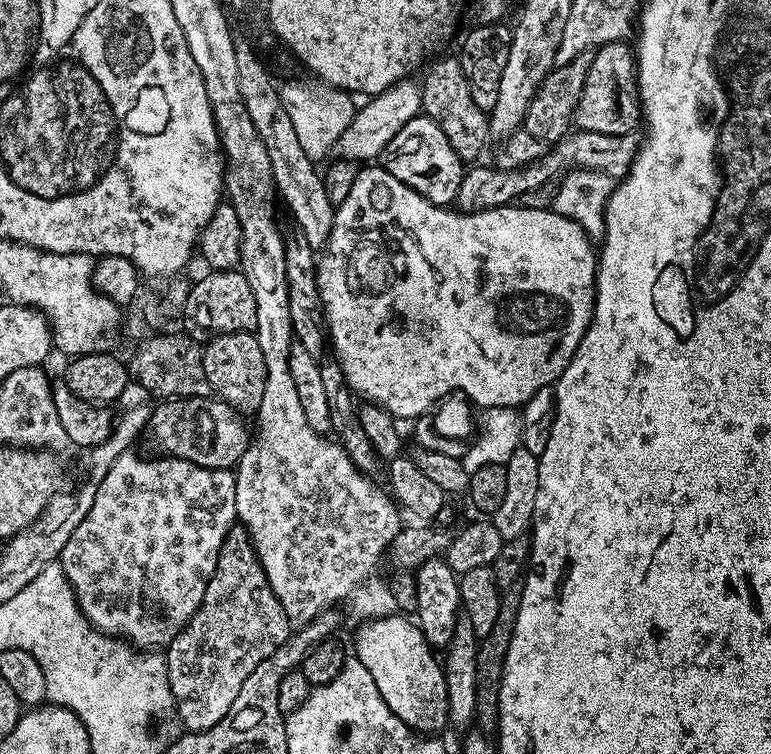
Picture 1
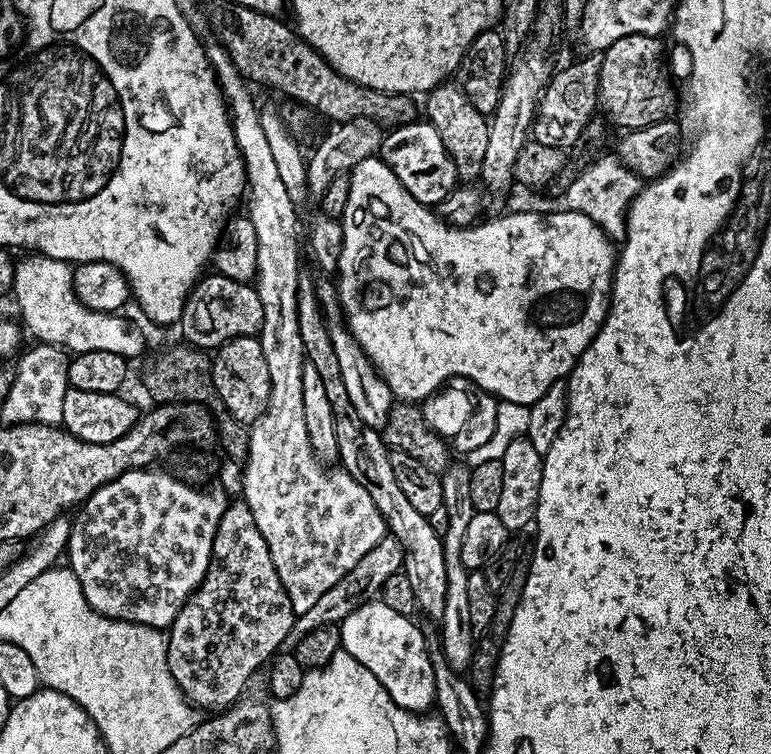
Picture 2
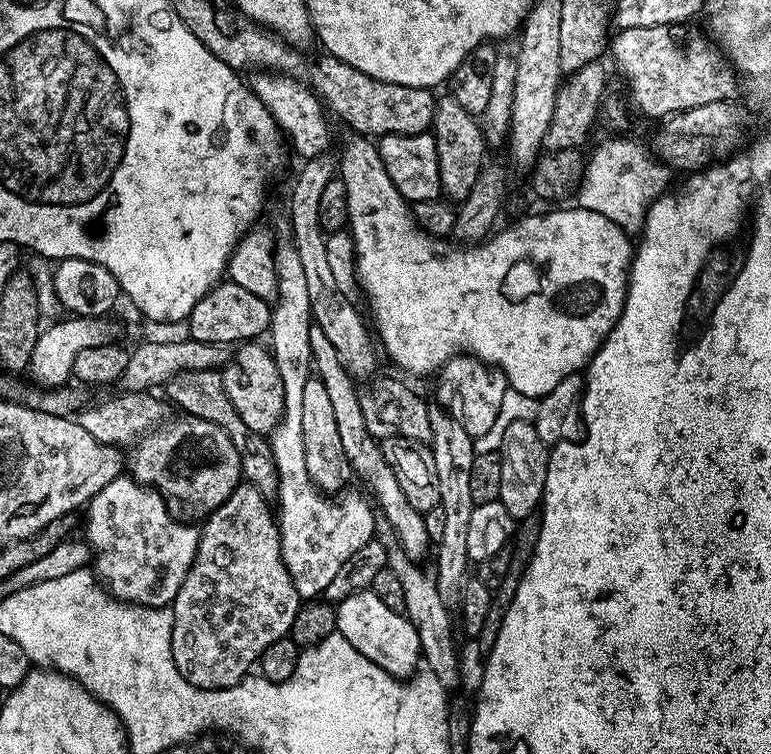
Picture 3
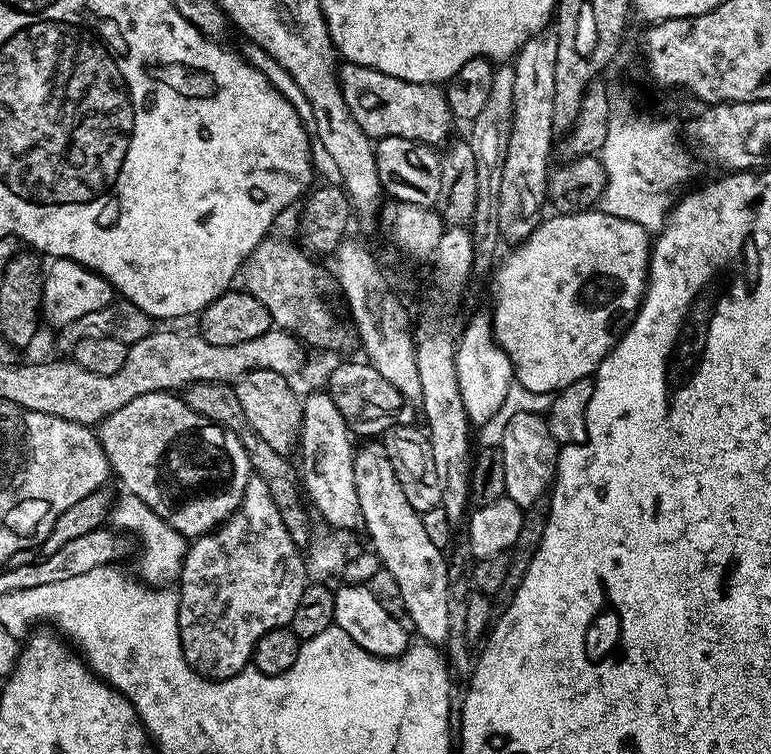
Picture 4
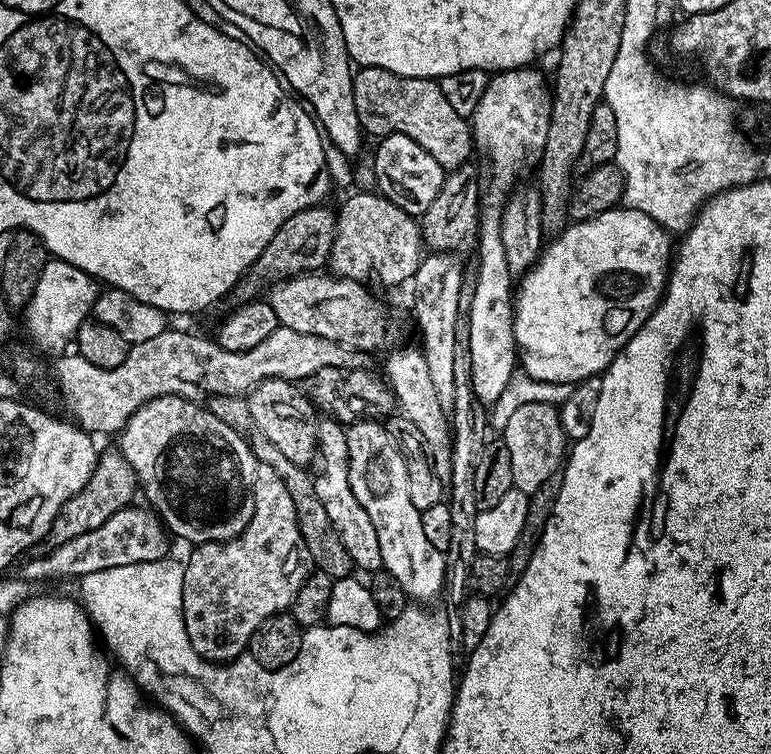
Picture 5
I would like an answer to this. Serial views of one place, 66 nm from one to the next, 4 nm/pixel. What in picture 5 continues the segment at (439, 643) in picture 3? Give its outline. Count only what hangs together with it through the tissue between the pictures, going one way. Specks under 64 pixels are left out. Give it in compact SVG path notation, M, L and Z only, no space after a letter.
M357 420L347 425L346 433L350 490L354 490L358 506L362 506L362 510L370 514L370 522L374 522L383 569L393 575L409 601L420 602L416 600L439 597L445 584L444 553L434 550L434 546L426 542L421 513L414 502L410 502L406 464L395 438L383 423L374 420Z

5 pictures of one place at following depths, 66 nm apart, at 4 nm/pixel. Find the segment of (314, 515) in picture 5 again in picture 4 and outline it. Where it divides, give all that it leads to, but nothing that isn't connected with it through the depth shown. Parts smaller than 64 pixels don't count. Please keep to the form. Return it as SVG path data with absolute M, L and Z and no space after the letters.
M198 382L183 389L182 399L190 406L190 410L200 412L216 424L220 424L223 428L231 428L235 432L250 458L253 473L262 477L270 486L270 494L278 506L294 542L297 546L307 545L310 540L310 535L308 536L308 516L304 513L305 505L302 503L302 492L298 487L297 473L294 471L293 465L292 468L288 465L289 457L285 453L274 450L274 446L268 445L263 440L262 434L258 434L258 430L254 430L246 422L246 414L242 414L242 404L238 402L235 387L231 383Z

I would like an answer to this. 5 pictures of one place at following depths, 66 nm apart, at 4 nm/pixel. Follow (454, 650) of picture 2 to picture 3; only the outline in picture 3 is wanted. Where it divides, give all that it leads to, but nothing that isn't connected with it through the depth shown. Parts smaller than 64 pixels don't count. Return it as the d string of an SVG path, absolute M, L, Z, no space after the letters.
M438 406L429 407L432 439L430 447L434 454L434 462L438 473L440 506L445 511L445 530L436 548L436 589L442 598L444 607L452 610L459 607L464 592L465 582L469 579L470 561L467 549L467 531L470 530L470 517L475 504L470 496L470 473L473 466L474 440L465 433L459 417L448 415L445 409Z

